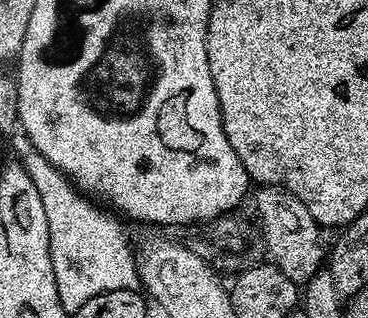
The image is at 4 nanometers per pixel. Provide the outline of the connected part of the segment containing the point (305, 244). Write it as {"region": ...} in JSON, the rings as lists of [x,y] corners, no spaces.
{"region":[[[263,185],[257,192],[254,205],[258,208],[258,221],[262,224],[262,241],[266,244],[267,255],[270,256],[267,257],[269,264],[284,271],[288,279],[292,279],[295,285],[302,287],[316,276],[324,265],[324,245],[322,249],[321,243],[318,242],[320,226],[316,223],[316,219],[312,219],[312,215],[308,215],[308,207],[304,207],[304,203],[300,203],[300,199],[296,199],[296,195],[292,195],[287,189],[277,185]]]}

